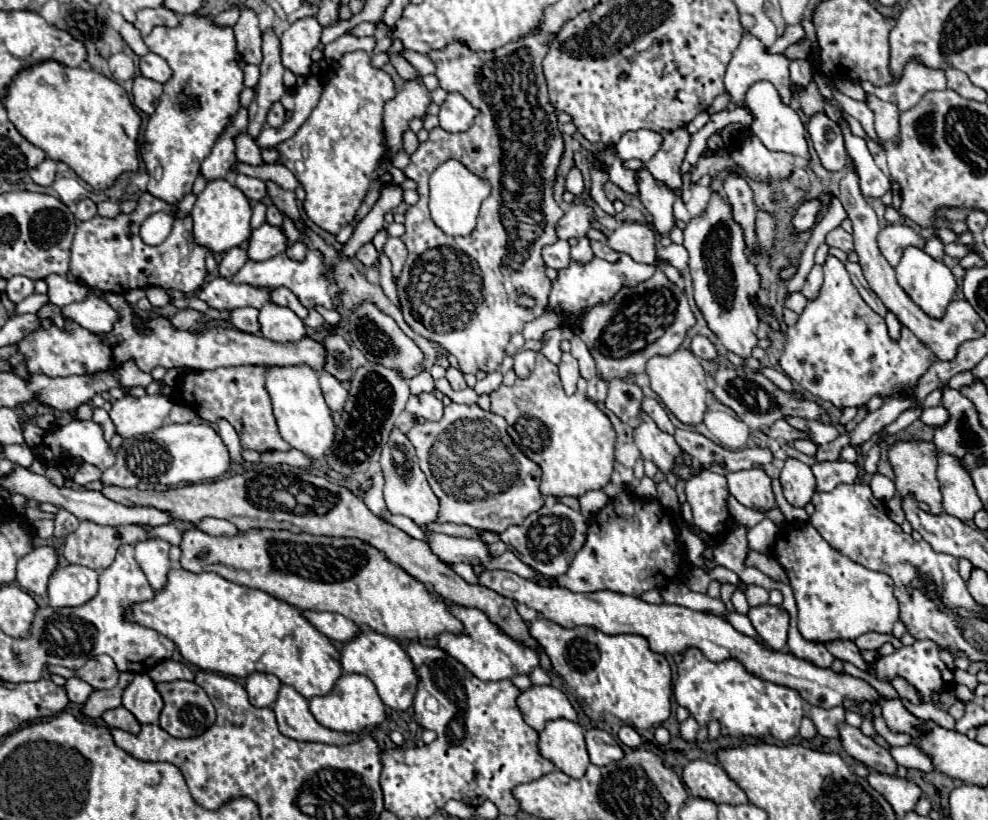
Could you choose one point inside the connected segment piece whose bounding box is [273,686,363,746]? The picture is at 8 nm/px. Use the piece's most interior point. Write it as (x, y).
(295, 720)

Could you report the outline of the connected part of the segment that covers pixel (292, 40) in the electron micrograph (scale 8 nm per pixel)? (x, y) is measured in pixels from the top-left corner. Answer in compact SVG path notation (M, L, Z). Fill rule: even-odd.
M301 18L281 36L281 62L295 76L307 76L311 70L311 52L321 40L317 18Z

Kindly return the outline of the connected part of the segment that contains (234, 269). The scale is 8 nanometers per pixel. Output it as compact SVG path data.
M231 248L219 264L219 276L231 280L245 262L247 262L247 252L243 248Z

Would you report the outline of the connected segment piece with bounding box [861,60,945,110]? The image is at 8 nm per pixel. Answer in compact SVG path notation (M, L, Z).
M909 60L905 64L901 80L897 84L887 84L883 88L877 88L869 82L861 84L865 92L875 94L877 98L885 102L895 102L899 110L907 110L915 106L925 92L929 90L943 90L945 88L945 72L939 68L925 68L921 60Z

